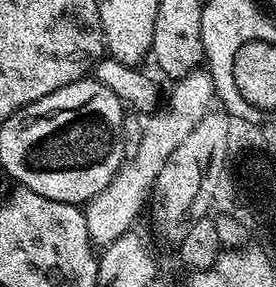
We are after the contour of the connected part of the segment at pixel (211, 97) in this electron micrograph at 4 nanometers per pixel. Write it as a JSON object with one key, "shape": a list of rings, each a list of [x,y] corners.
{"shape":[[[198,70],[189,72],[186,76],[182,76],[180,80],[172,85],[173,93],[168,93],[167,104],[169,100],[169,108],[164,108],[158,113],[153,114],[145,120],[145,129],[143,130],[143,138],[139,141],[139,150],[133,156],[128,157],[122,163],[120,170],[115,174],[115,178],[111,180],[109,185],[103,190],[99,190],[99,194],[95,194],[95,198],[91,198],[88,204],[84,205],[83,211],[87,218],[87,234],[92,238],[94,245],[104,246],[115,242],[117,238],[123,234],[127,234],[134,227],[133,224],[137,220],[137,215],[141,211],[146,211],[147,205],[151,200],[153,186],[159,178],[159,170],[163,170],[163,162],[167,162],[167,158],[171,158],[171,153],[179,147],[179,142],[183,142],[183,138],[187,138],[187,134],[191,134],[191,130],[195,130],[195,126],[199,126],[202,118],[208,114],[215,104],[215,93],[213,90],[213,78],[208,70]]]}

